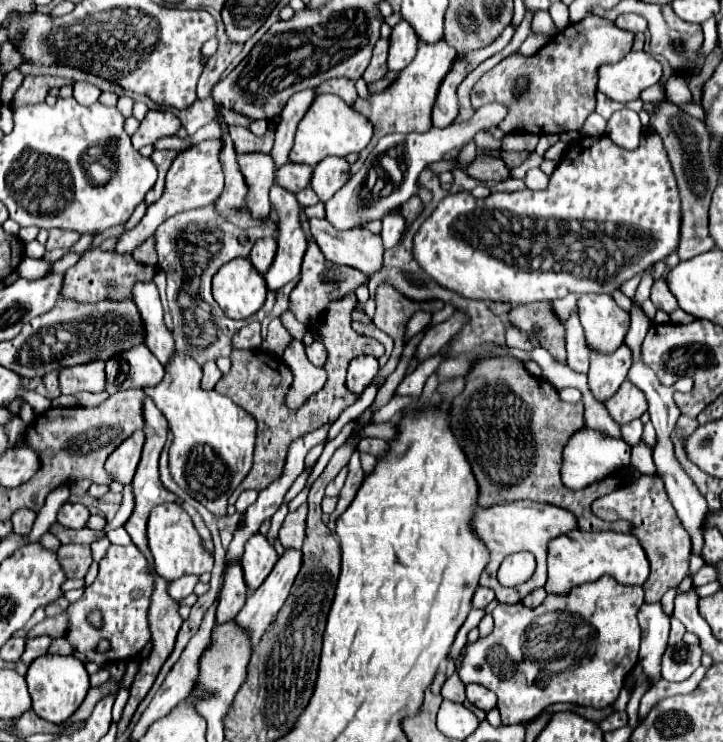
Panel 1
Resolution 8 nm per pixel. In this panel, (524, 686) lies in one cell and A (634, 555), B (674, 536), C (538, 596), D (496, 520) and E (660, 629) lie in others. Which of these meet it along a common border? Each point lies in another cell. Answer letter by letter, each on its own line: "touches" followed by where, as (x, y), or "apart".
A: touches (595, 580)
B: touches (644, 593)
C: touches (534, 606)
D: touches (509, 602)
E: touches (640, 632)

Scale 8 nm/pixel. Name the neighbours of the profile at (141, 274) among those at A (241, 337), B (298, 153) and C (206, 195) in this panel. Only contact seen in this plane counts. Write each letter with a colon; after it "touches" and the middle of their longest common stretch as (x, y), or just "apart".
A: apart
B: apart
C: touches (120, 254)

